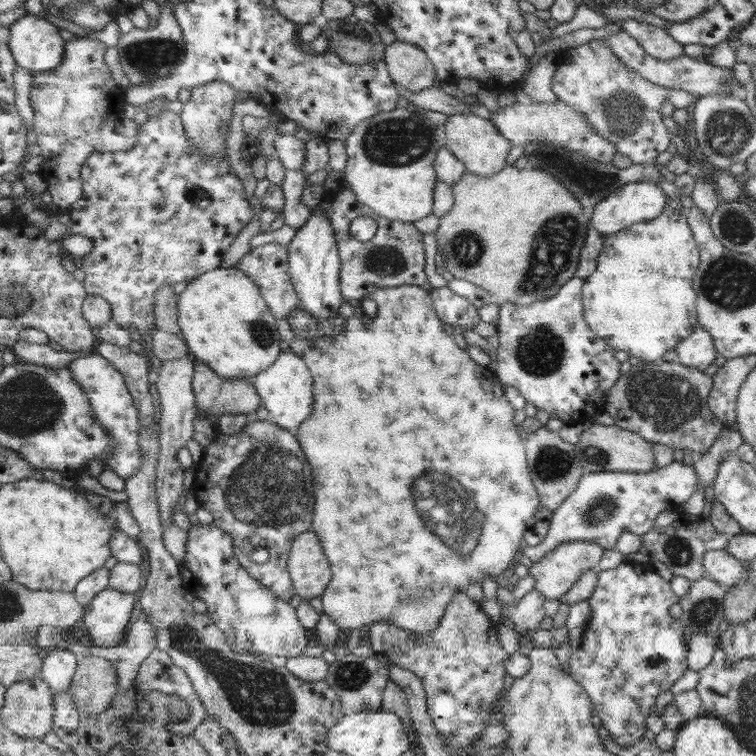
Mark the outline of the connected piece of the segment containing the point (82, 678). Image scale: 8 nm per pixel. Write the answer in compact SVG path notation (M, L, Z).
M95 655L80 656L70 690L80 714L107 712L119 691L118 672L112 662Z

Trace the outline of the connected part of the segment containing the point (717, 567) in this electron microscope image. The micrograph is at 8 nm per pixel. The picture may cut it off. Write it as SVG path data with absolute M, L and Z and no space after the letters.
M725 549L708 550L703 554L701 563L705 569L705 576L717 582L723 591L741 581L745 572L743 563L729 555Z

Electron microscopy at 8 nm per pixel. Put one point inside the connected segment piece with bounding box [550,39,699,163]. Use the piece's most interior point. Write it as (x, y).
(622, 107)

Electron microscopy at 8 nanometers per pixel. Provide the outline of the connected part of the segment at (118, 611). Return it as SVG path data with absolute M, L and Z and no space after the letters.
M109 588L99 592L84 616L92 644L104 647L124 644L127 640L127 626L133 618L135 602L135 594L119 589Z

